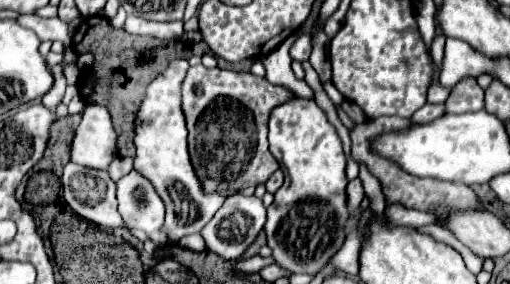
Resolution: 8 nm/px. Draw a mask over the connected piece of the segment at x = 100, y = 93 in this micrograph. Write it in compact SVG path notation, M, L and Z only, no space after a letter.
M90 16L82 22L74 36L74 50L78 54L96 54L90 70L90 80L94 84L84 83L79 86L82 97L88 98L88 104L100 104L106 106L108 112L112 114L112 124L118 134L118 150L122 156L134 156L134 142L132 142L132 124L134 124L134 112L144 98L144 90L158 76L168 64L170 58L190 58L192 44L186 42L170 42L170 40L160 40L154 36L132 36L126 34L124 30L112 28L110 22L102 16Z

